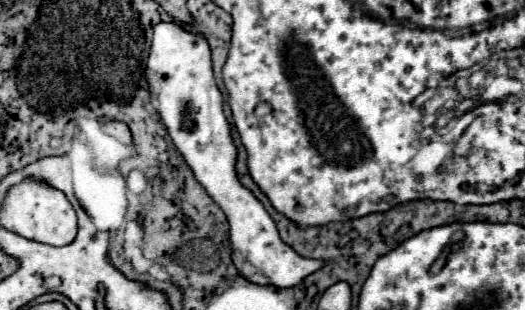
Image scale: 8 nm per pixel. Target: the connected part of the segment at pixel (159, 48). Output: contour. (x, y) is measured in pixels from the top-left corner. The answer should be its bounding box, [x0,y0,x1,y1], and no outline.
[144,21,322,287]

